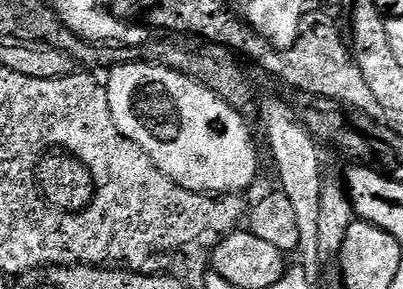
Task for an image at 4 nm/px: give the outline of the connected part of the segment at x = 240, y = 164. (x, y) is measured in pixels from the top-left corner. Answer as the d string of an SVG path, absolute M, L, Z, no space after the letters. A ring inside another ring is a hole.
M129 61L107 72L106 86L110 113L114 113L114 125L130 141L134 141L148 154L150 161L187 191L209 195L230 195L247 192L247 187L256 179L256 147L248 132L245 116L235 111L224 99L210 89L198 85L181 71L171 71L155 63Z

